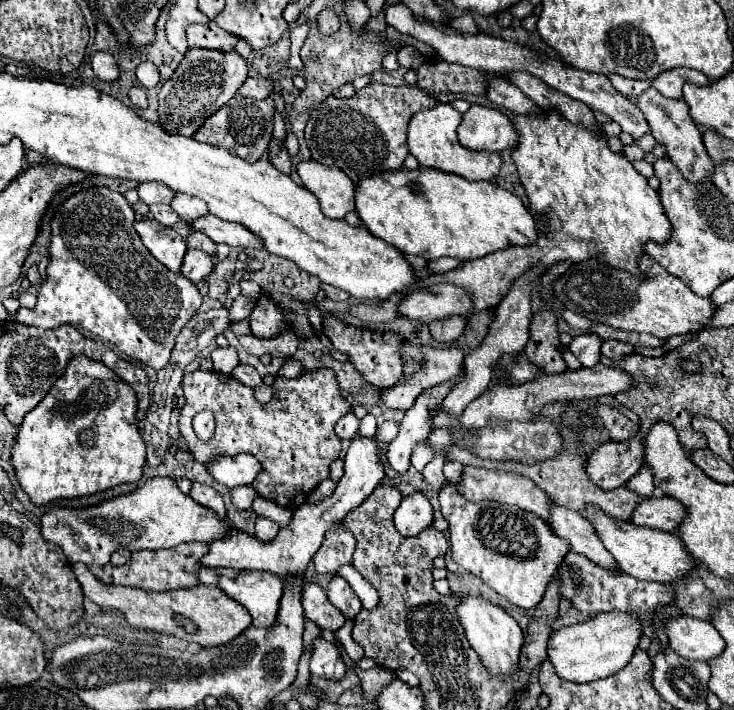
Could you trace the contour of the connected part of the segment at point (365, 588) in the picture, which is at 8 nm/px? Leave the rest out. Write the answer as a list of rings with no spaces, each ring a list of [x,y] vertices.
[[[352,565],[340,567],[338,575],[342,575],[344,579],[348,579],[348,583],[352,585],[352,589],[356,591],[356,595],[360,597],[360,601],[362,601],[362,605],[364,605],[366,609],[376,607],[376,603],[378,603],[378,593],[374,593],[372,585],[370,585]]]

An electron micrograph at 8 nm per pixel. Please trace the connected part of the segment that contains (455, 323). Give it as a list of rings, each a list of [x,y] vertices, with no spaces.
[[[452,317],[444,321],[432,321],[428,327],[432,331],[432,337],[440,343],[454,343],[466,329],[468,319],[464,317]]]

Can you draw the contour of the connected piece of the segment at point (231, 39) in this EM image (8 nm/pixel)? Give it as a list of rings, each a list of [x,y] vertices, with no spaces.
[[[210,19],[210,23],[200,25],[194,23],[188,27],[188,47],[206,47],[206,49],[216,49],[216,51],[234,51],[238,43],[236,35],[226,33],[222,27]]]

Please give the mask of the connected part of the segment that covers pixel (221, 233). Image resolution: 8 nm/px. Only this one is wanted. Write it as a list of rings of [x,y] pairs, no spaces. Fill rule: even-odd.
[[[206,215],[204,219],[190,223],[190,227],[206,233],[214,243],[226,243],[228,247],[240,247],[240,249],[264,249],[264,243],[258,235],[248,231],[240,223],[222,221],[216,215]]]

